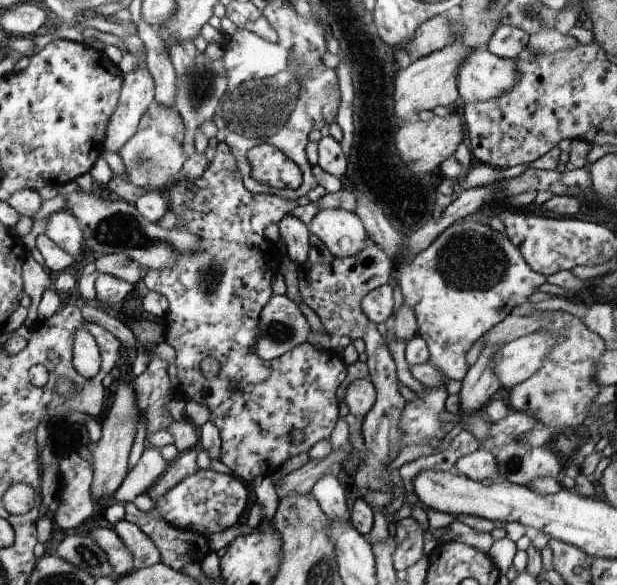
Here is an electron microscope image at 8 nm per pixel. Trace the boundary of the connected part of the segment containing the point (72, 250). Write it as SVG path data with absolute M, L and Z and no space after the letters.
M62 210L47 219L44 234L63 251L76 258L84 247L82 229L76 217L68 210Z

